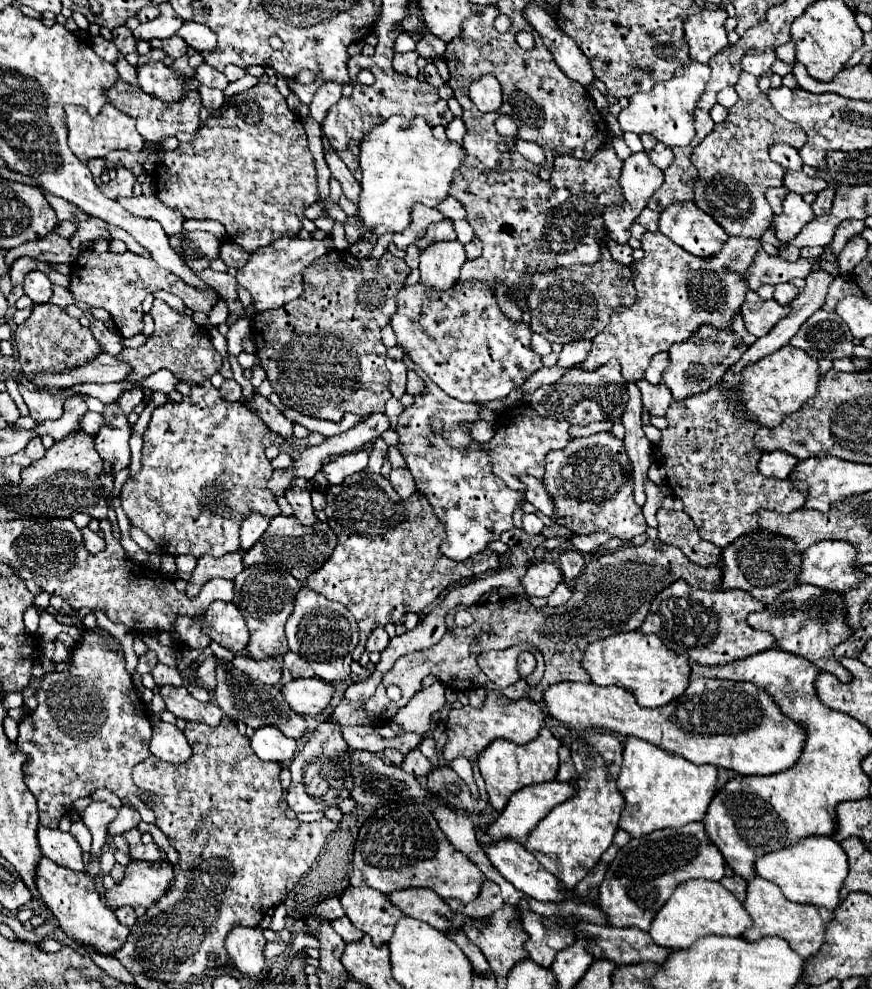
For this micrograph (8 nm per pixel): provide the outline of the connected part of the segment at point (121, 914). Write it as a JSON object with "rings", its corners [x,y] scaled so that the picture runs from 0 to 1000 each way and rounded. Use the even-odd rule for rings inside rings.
{"rings":[[[136,917],[136,919],[132,919],[132,925],[134,925],[136,933],[141,933],[141,935],[146,935],[146,937],[150,937],[150,935],[155,933],[153,917]]]}

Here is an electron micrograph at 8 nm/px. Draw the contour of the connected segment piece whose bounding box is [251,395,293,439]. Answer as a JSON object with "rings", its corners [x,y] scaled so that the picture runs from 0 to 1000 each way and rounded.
{"rings":[[[290,399],[290,405],[288,410],[297,416],[295,420],[299,422],[299,426],[315,438],[320,438],[322,442],[327,444],[334,444],[336,442],[336,426],[331,426],[315,410],[311,410],[304,401],[297,401],[297,399]]]}

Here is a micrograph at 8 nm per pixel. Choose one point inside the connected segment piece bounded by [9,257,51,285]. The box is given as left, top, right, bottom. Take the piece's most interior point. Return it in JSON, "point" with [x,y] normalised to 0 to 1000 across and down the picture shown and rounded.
{"point":[25,269]}

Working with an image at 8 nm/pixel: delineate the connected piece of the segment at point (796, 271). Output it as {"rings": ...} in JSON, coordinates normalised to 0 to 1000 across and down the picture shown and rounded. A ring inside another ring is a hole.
{"rings":[[[870,254],[870,260],[861,266],[861,272],[857,272],[857,290],[870,292],[873,288],[891,288],[907,284],[912,280],[925,280],[932,272],[946,272],[946,276],[953,276],[955,280],[964,278],[964,272],[955,264],[946,264],[942,260],[935,262],[914,262],[912,266],[900,264],[889,258],[880,258],[877,254]]]}

